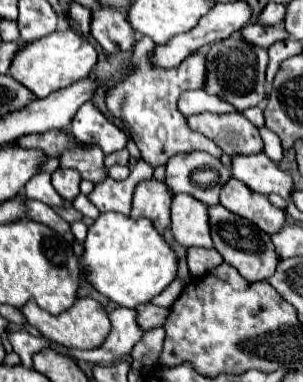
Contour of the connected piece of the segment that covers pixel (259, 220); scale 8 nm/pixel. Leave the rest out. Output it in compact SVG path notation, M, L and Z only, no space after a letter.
M229 179L221 191L221 205L239 217L249 219L265 233L275 233L287 223L285 211L271 205L265 195L259 195L243 183Z

